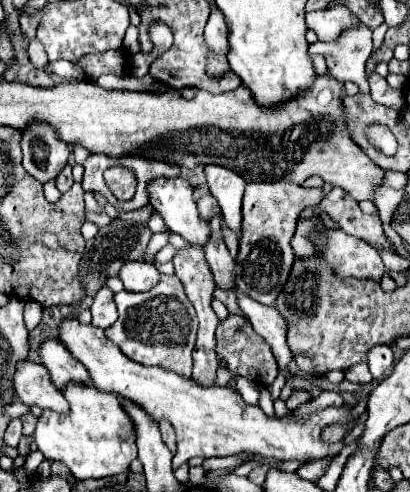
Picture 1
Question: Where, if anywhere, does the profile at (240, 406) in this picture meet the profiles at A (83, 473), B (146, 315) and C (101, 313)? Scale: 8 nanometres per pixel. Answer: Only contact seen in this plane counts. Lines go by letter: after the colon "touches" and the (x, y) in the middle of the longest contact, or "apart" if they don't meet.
A: touches (103, 390)
B: touches (142, 363)
C: touches (97, 325)

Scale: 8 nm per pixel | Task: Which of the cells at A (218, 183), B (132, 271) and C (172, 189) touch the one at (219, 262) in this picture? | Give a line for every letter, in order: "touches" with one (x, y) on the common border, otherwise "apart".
A: touches (222, 215)
B: apart
C: touches (208, 233)

